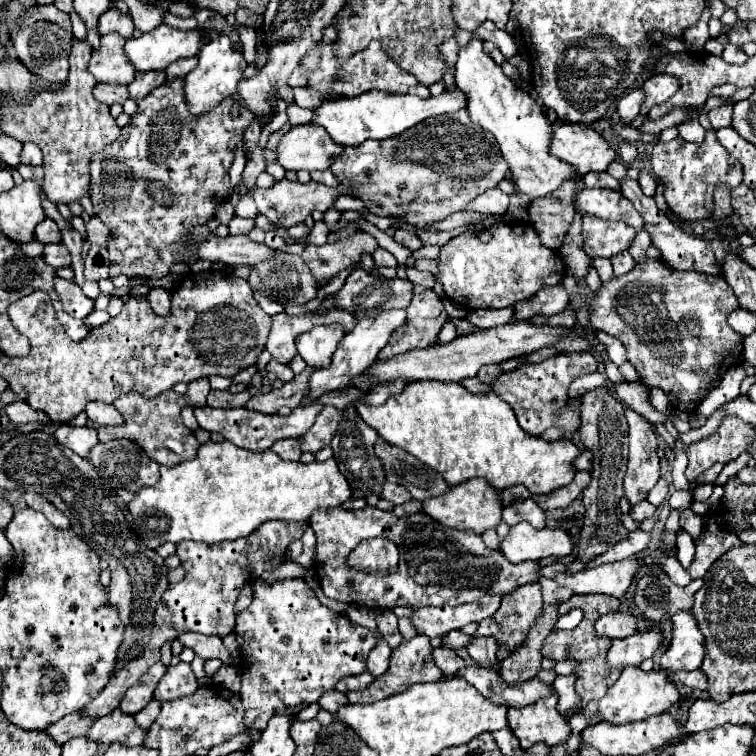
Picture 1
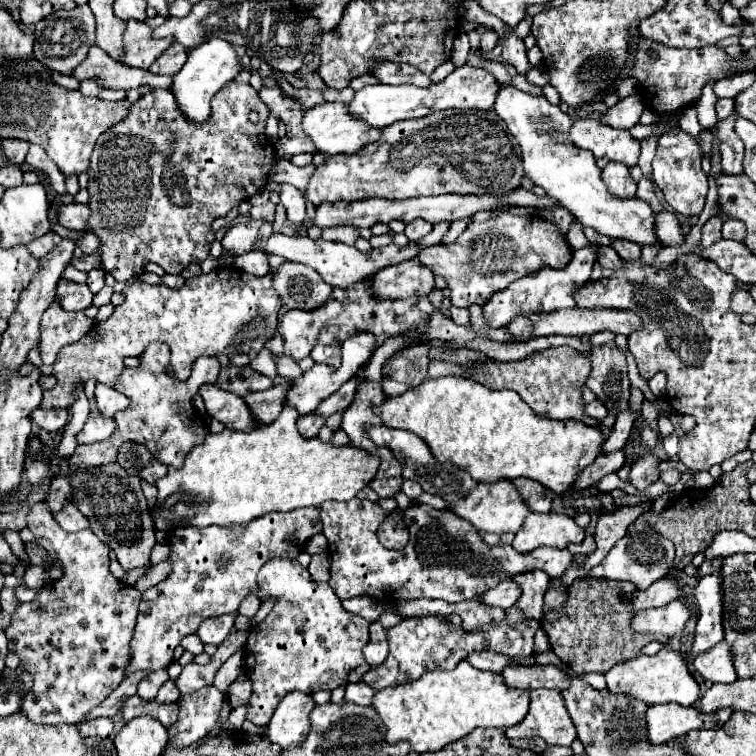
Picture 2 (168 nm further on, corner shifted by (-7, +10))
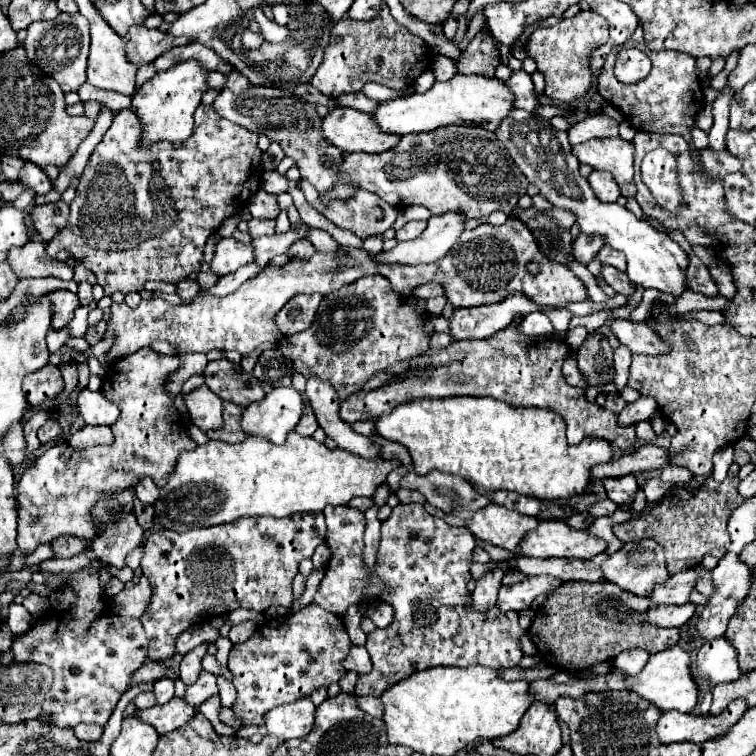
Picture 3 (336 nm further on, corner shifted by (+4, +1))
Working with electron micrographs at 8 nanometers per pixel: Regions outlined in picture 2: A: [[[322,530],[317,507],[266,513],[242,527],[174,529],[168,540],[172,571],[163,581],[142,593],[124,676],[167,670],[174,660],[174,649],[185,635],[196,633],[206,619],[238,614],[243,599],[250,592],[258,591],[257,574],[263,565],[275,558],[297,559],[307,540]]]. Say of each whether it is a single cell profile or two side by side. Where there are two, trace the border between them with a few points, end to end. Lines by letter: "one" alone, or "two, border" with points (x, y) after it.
A: one

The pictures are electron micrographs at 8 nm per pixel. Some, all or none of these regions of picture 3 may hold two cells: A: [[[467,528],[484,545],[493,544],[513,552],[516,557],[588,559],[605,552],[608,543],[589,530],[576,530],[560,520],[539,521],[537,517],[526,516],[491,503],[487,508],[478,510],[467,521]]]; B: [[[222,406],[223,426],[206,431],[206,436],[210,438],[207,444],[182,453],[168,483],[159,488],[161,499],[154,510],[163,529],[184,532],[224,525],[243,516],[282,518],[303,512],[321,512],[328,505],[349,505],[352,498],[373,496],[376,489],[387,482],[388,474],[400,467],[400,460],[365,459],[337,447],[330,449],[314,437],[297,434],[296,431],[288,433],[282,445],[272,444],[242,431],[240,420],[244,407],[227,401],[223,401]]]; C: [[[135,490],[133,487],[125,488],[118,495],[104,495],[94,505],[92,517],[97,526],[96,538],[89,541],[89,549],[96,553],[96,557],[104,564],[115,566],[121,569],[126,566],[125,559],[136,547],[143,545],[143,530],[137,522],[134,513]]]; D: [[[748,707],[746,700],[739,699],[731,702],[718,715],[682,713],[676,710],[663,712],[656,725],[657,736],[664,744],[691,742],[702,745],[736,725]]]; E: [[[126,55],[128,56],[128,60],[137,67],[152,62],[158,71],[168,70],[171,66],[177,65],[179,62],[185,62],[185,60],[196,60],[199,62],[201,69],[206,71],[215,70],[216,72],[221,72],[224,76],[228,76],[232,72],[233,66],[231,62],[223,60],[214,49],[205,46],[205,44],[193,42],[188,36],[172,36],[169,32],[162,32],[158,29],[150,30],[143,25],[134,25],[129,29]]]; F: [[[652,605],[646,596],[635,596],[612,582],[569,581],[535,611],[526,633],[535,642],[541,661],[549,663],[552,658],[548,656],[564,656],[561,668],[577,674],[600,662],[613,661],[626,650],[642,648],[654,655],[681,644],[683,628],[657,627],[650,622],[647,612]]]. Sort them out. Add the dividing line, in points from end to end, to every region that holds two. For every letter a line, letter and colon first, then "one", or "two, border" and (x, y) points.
A: two, border (539, 521), (538, 525), (528, 532), (520, 542), (519, 549), (525, 556)
B: two, border (249, 436), (233, 443), (215, 439), (210, 440)
C: one
D: one
E: two, border (192, 42), (167, 49), (154, 62)
F: one

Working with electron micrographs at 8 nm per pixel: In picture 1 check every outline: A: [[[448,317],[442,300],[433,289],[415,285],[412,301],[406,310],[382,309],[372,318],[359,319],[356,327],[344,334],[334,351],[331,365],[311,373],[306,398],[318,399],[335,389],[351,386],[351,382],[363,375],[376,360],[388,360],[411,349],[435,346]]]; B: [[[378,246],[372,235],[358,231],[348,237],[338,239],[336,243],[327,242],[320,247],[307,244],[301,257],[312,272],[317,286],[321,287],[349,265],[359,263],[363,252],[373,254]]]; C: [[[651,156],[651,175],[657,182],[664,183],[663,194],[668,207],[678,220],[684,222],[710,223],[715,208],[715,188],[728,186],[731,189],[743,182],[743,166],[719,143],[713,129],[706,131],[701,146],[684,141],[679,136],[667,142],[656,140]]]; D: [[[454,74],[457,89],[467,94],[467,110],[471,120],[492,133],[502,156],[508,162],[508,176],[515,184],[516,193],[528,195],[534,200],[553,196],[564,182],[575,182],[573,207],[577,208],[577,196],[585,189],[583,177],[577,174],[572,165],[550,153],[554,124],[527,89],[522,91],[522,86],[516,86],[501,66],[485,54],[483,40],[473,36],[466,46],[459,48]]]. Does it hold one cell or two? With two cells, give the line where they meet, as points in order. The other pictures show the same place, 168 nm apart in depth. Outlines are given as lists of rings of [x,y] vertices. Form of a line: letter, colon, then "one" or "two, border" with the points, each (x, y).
A: two, border (406, 310), (404, 323), (390, 336), (377, 353), (377, 359)
B: one
C: one
D: one

